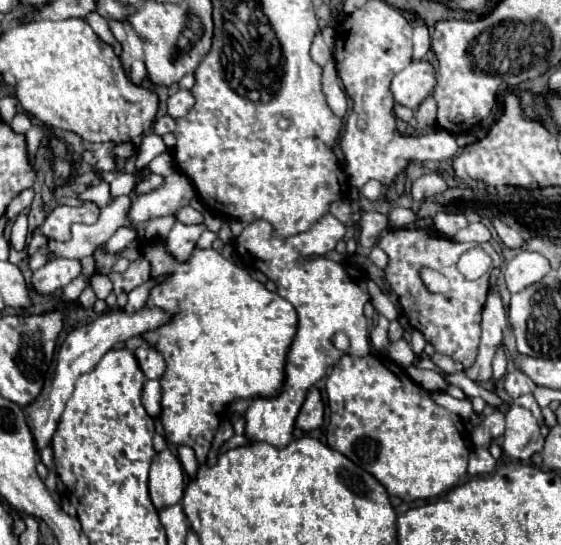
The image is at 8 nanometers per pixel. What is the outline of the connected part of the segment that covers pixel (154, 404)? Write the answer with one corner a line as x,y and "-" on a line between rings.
146,380
144,390
142,390
142,404
146,412
156,419
161,414
162,388
158,380

